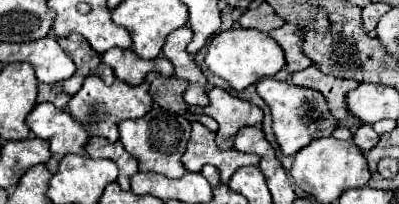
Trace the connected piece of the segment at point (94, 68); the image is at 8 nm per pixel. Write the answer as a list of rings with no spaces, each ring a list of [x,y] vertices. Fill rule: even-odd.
[[[73,33],[73,35],[65,37],[65,39],[59,39],[59,45],[65,49],[65,53],[67,53],[67,55],[73,59],[73,63],[77,65],[75,75],[69,77],[69,79],[63,83],[63,89],[65,89],[67,95],[75,95],[75,93],[81,89],[85,77],[89,77],[89,75],[97,75],[97,77],[101,77],[105,83],[113,85],[115,75],[113,75],[111,67],[107,67],[107,65],[101,63],[101,57],[91,49],[91,45],[89,45],[81,35],[75,35],[75,33]]]

